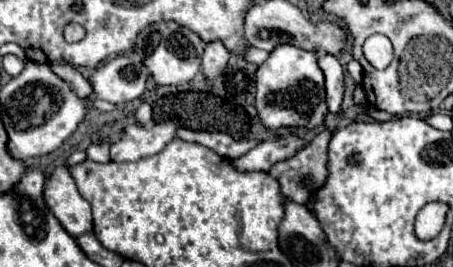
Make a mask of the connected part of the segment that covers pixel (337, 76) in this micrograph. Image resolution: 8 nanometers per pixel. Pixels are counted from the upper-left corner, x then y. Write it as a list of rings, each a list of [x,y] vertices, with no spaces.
[[[319,51],[319,67],[325,73],[325,83],[327,83],[327,109],[331,113],[339,113],[343,93],[345,93],[345,79],[343,79],[343,67],[339,61],[329,55]]]

